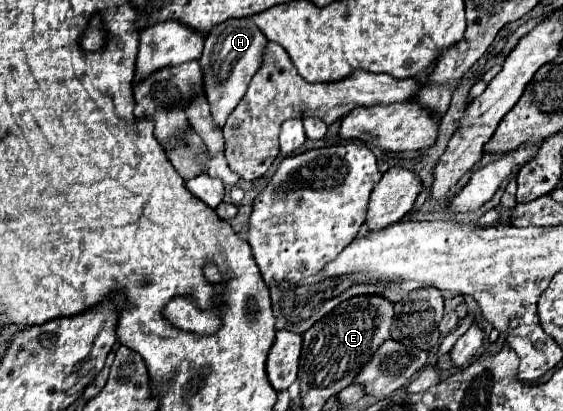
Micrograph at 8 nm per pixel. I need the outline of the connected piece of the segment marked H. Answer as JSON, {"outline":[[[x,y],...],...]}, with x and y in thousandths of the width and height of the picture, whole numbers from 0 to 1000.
{"outline":[[[410,46],[403,56],[393,56],[382,66],[368,95],[364,119],[353,144],[364,182],[364,226],[368,246],[375,255],[375,280],[385,309],[396,309],[403,294],[403,280],[421,260],[425,241],[435,231],[439,207],[446,187],[460,173],[467,158],[467,134],[474,114],[474,90],[453,66],[449,46]]]}

